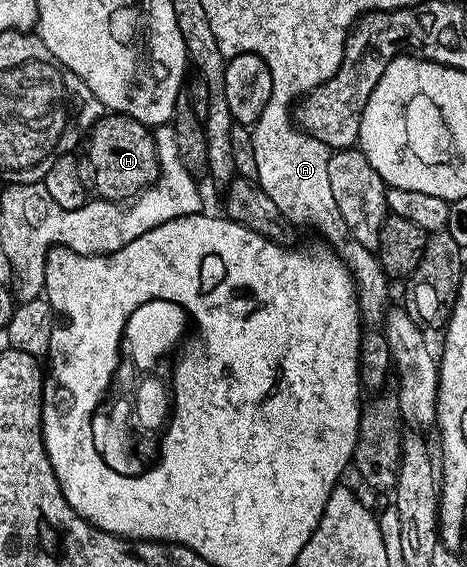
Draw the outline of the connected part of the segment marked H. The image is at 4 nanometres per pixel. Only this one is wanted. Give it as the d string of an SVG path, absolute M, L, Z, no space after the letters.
M108 112L91 126L86 145L85 155L93 161L94 170L97 171L94 192L102 200L123 203L134 199L144 189L151 188L159 177L159 160L152 130L137 119L123 113Z

